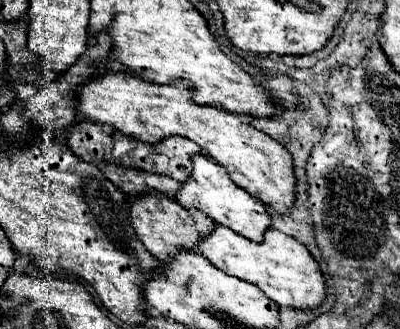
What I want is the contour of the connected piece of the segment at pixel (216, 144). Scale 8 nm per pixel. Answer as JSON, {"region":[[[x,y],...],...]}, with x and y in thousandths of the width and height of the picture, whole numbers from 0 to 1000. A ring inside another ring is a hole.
{"region":[[[328,222],[243,228],[198,264],[193,331],[223,362],[278,374],[303,404],[373,441],[428,410],[468,416],[558,502],[603,574],[688,635],[688,647],[713,653],[738,623],[743,544],[733,526],[728,465],[668,404],[613,374],[598,350],[578,350],[533,319],[488,313],[478,258],[463,246],[443,246],[443,258],[383,258]]]}

